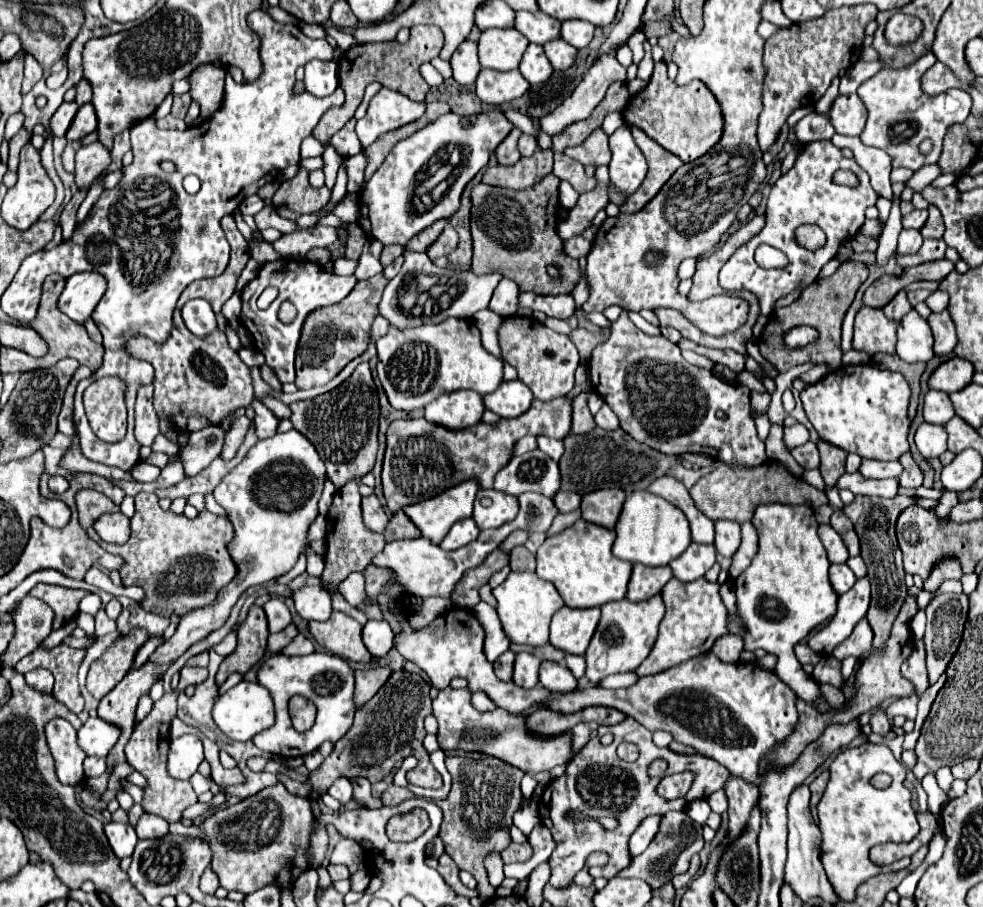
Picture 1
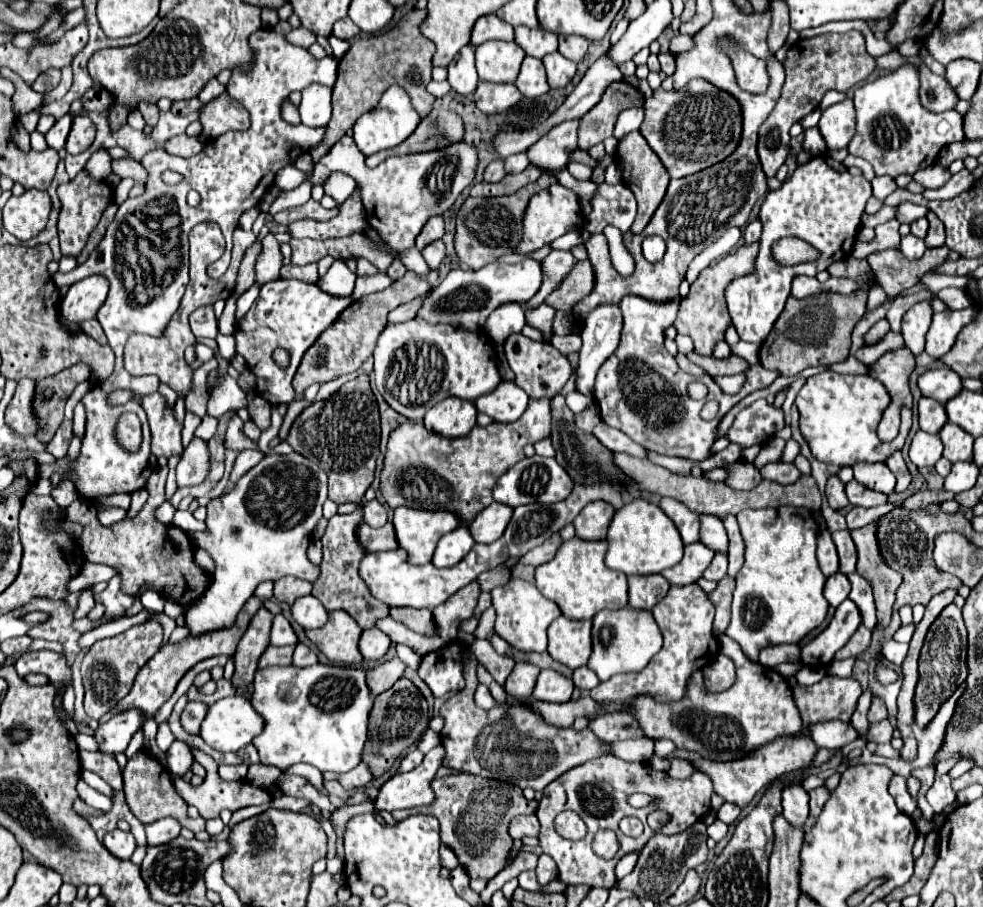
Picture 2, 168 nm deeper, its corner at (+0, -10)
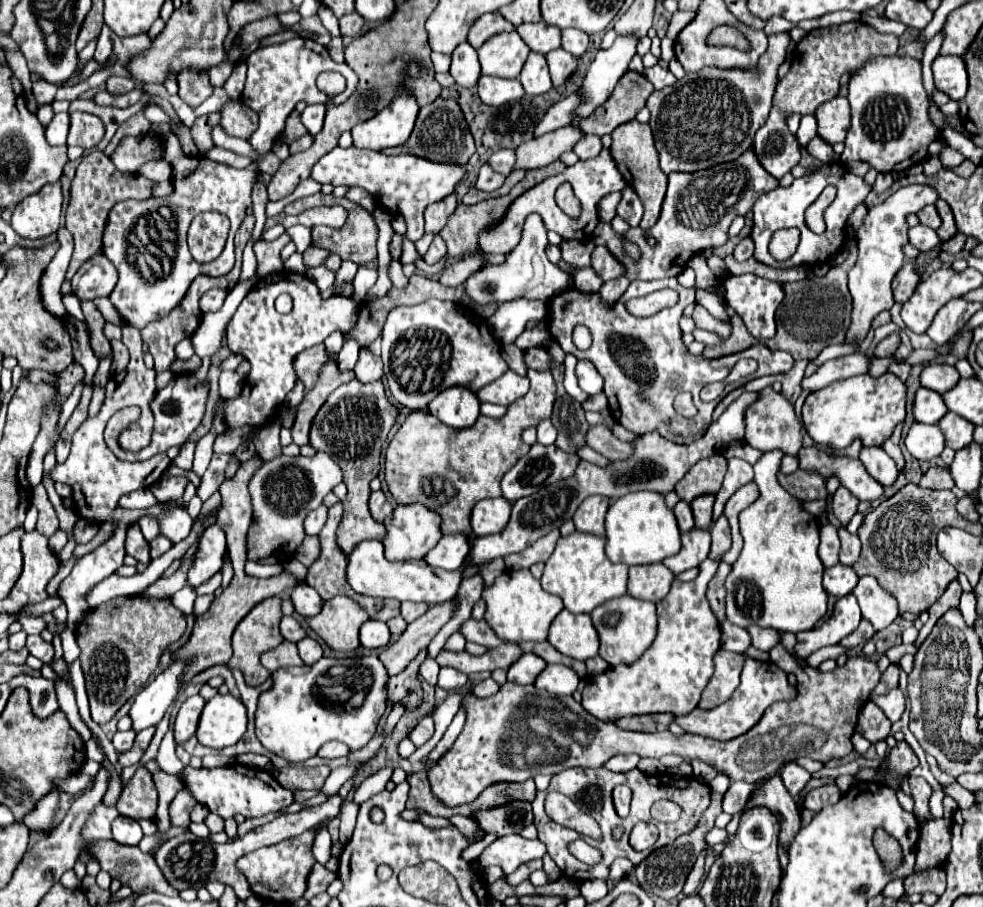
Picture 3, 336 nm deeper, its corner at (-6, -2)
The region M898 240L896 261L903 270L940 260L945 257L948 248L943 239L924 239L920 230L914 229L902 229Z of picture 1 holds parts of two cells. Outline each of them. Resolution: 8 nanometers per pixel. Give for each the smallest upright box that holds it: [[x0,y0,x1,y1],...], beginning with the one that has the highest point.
[[896,229,924,255],[896,239,948,270]]

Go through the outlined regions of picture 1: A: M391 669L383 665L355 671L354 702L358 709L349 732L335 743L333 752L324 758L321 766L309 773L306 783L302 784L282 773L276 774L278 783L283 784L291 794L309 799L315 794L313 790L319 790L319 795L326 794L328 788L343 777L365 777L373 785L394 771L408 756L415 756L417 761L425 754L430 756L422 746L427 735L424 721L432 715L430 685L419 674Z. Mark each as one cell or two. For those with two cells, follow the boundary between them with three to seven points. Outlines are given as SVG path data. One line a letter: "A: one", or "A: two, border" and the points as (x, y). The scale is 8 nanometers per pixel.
A: two, border (392, 671), (376, 692), (363, 705), (358, 707)

